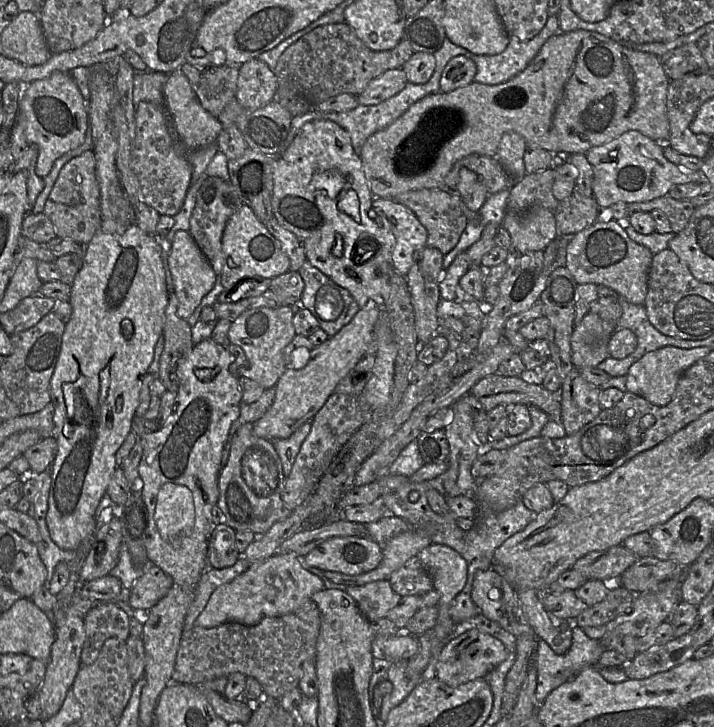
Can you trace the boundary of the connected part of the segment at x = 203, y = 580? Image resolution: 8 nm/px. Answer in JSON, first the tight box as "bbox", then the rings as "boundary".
{"bbox":[182,556,249,635],"boundary":[[[240,556],[237,562],[230,567],[222,569],[208,568],[202,573],[194,600],[190,604],[185,618],[182,635],[195,626],[197,617],[205,608],[213,591],[242,574],[249,565],[248,561]]]}

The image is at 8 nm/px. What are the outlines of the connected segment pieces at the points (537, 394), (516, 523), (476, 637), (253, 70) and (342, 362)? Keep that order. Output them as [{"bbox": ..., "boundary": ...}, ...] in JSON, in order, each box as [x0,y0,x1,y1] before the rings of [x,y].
[{"bbox":[471,373,561,422],"boundary":[[[497,373],[480,379],[471,389],[486,413],[498,405],[535,406],[550,419],[561,422],[561,403],[558,393],[546,390],[531,376],[506,377]]]},{"bbox":[377,474,535,624],"boundary":[[[386,474],[377,480],[382,494],[377,501],[387,510],[388,514],[404,518],[413,528],[425,531],[433,544],[445,545],[459,553],[467,563],[467,579],[463,589],[456,595],[449,606],[449,614],[455,624],[479,614],[478,608],[471,599],[474,576],[477,571],[490,569],[493,564],[494,551],[509,537],[522,531],[534,518],[535,513],[527,509],[521,500],[511,508],[499,512],[482,511],[478,514],[474,525],[469,531],[463,531],[455,521],[447,521],[431,509],[427,492],[431,489],[445,497],[440,477],[423,482],[413,482],[404,475]]]},{"bbox":[435,629,508,687],"boundary":[[[477,629],[468,630],[448,641],[441,649],[435,670],[435,677],[451,687],[483,678],[490,670],[508,656],[505,645],[497,638]]]},{"bbox":[236,58,278,111],"boundary":[[[258,58],[248,60],[238,66],[236,100],[249,111],[275,100],[278,80],[265,62]]]},{"bbox":[253,300,382,441],"boundary":[[[368,300],[347,325],[310,351],[304,367],[286,368],[276,383],[272,405],[253,425],[254,434],[270,441],[284,439],[290,437],[297,428],[311,420],[334,392],[339,381],[365,355],[371,332],[381,311],[382,307],[375,300]]]}]

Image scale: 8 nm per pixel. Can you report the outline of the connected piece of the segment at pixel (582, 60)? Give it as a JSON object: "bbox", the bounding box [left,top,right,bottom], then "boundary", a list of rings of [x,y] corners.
{"bbox":[358,30,670,198],"boundary":[[[588,30],[558,32],[544,43],[529,65],[510,80],[497,85],[486,85],[474,81],[465,87],[461,87],[449,93],[439,92],[427,95],[412,104],[405,113],[391,125],[372,134],[365,141],[358,154],[361,158],[363,171],[373,196],[394,198],[401,193],[411,190],[424,188],[445,189],[445,178],[457,161],[470,154],[496,157],[500,140],[508,131],[514,131],[520,134],[525,139],[527,147],[541,148],[554,155],[563,155],[564,158],[570,154],[586,154],[591,148],[603,145],[627,131],[638,131],[658,143],[667,143],[670,137],[670,125],[666,107],[669,82],[670,79],[665,74],[659,57],[654,54],[626,48],[602,34]]]}

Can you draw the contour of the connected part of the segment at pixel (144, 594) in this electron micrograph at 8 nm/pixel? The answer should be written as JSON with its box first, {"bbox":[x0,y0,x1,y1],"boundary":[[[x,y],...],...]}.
{"bbox":[126,565,173,610],"boundary":[[[156,565],[144,567],[144,574],[136,579],[127,593],[126,603],[133,609],[149,610],[170,590],[173,579]]]}

